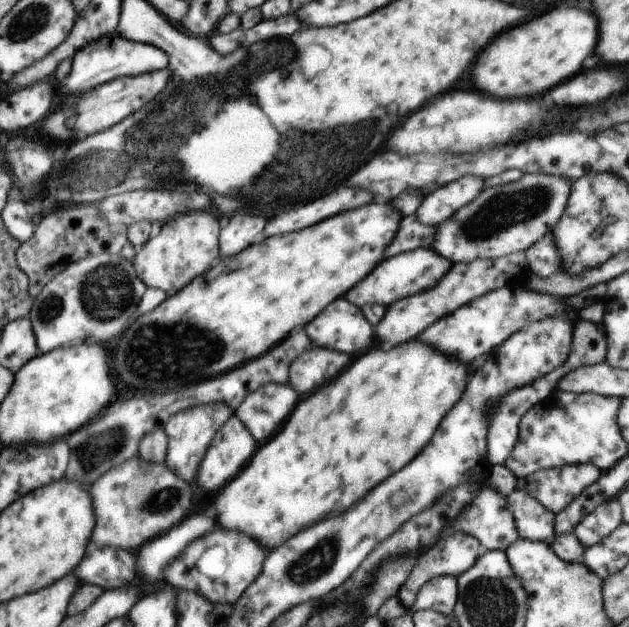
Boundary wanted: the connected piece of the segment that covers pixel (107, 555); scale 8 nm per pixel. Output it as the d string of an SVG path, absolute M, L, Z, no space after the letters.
M90 544L90 554L82 558L82 566L78 566L76 574L84 584L98 584L104 590L114 590L122 586L130 586L136 574L134 554L116 548L98 548Z

